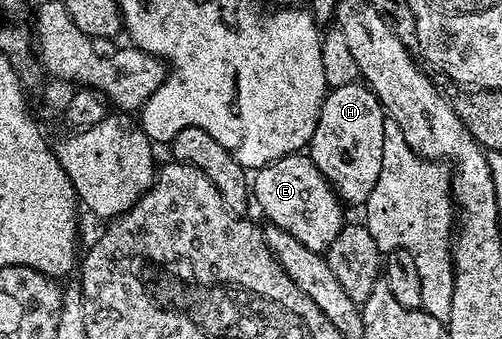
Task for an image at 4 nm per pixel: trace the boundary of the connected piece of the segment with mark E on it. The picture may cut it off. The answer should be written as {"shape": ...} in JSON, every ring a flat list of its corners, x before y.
{"shape":[[311,154,287,155,259,168,251,176,250,195,255,206,256,203,260,206,261,213,280,230,277,232,289,239,296,239,306,245,306,249,327,252,334,237,338,237,342,223,342,200,318,165,314,165]]}

